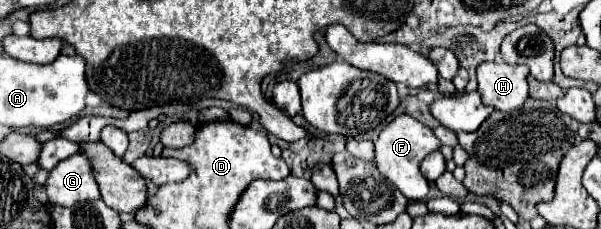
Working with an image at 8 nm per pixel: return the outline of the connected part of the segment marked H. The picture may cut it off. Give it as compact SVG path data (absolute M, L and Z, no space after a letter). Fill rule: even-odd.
M484 62L476 68L478 94L486 106L502 112L522 108L528 98L528 66L510 66L506 62Z

